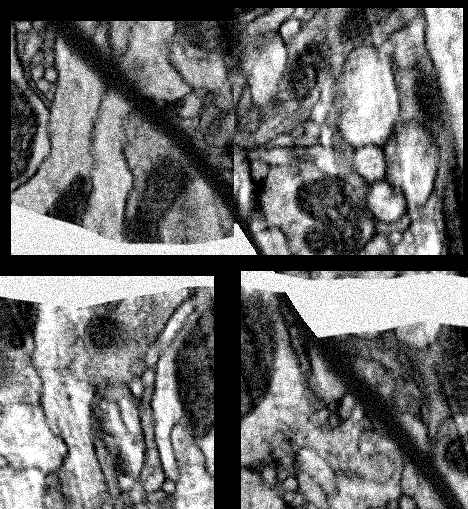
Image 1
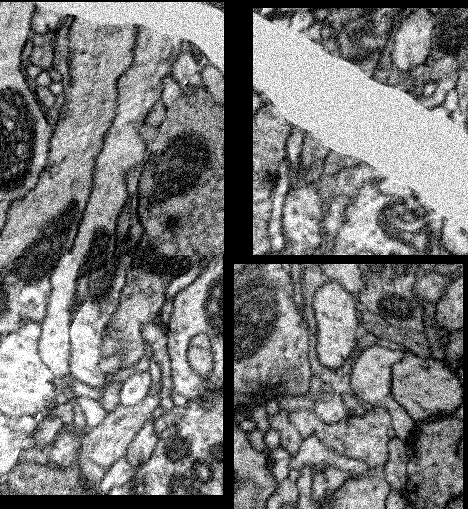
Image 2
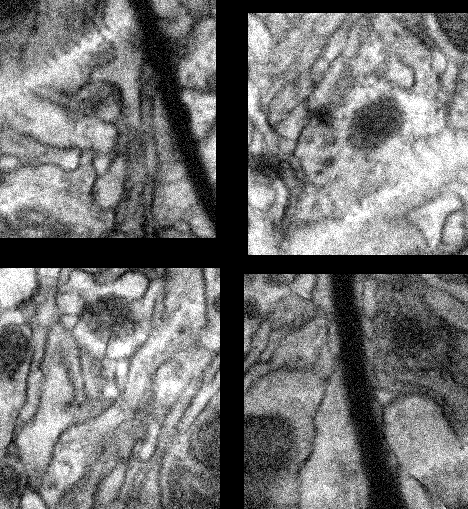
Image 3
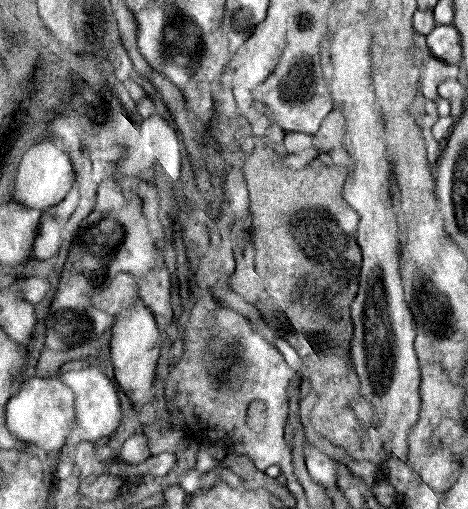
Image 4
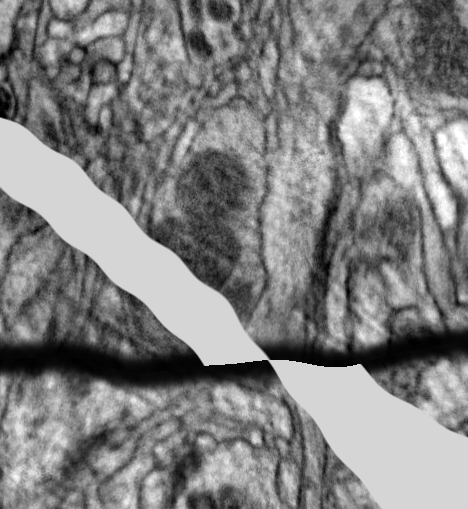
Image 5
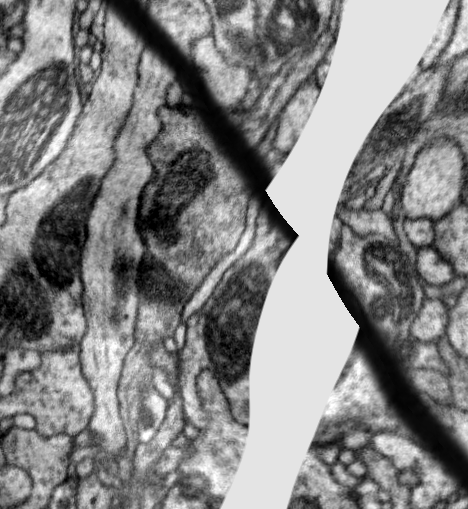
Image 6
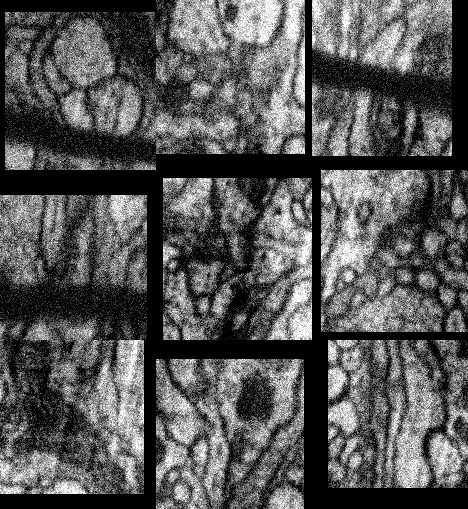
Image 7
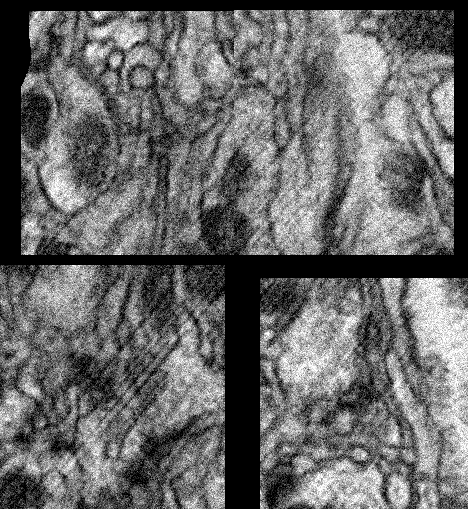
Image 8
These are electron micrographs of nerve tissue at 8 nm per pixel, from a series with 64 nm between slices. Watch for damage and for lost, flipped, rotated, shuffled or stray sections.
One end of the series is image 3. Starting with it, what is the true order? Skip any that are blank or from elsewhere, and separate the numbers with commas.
3, 5, 8, 7, 4, 2, 6, 1

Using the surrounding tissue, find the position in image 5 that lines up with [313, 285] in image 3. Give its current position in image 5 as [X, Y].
[277, 62]

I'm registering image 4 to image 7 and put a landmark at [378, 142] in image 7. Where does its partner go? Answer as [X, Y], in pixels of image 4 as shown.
[390, 369]

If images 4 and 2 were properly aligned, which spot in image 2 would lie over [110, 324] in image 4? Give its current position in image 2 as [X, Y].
[361, 301]

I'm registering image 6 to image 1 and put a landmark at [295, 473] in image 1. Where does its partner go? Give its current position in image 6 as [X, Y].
[364, 460]

